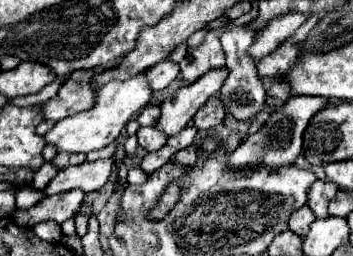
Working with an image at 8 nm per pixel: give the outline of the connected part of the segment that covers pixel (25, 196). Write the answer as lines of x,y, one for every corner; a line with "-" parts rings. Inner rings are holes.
29,186
22,187
16,196
16,207
28,209
40,202
45,197
43,190
37,190

